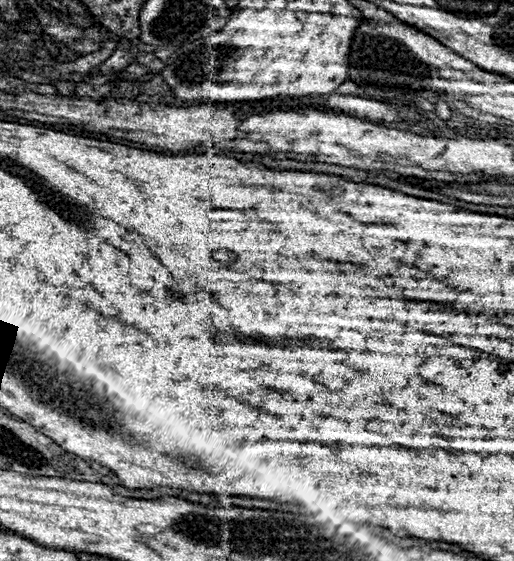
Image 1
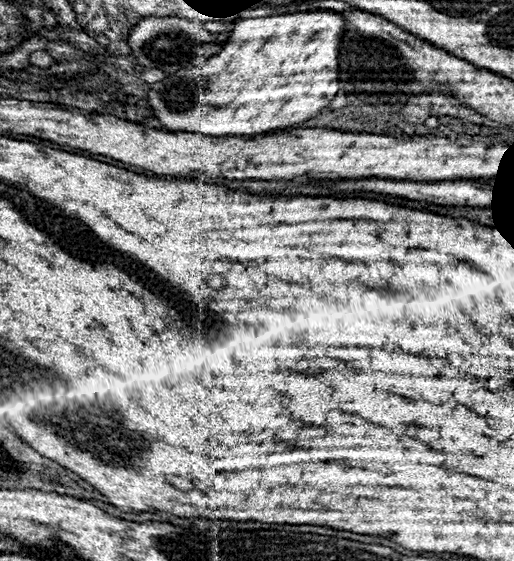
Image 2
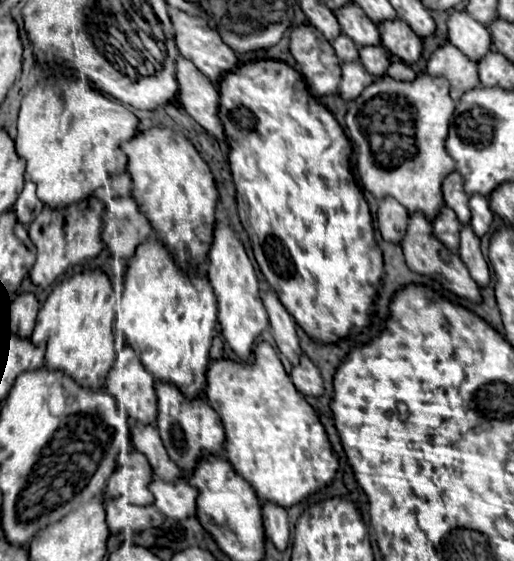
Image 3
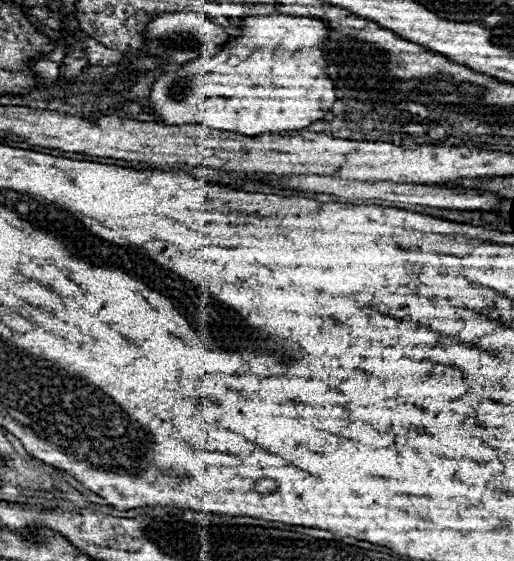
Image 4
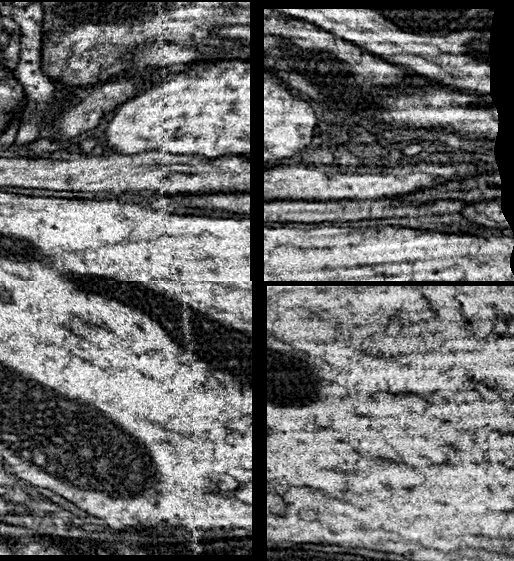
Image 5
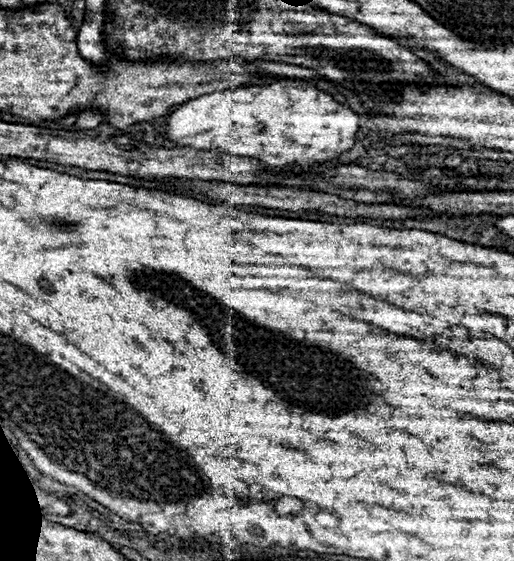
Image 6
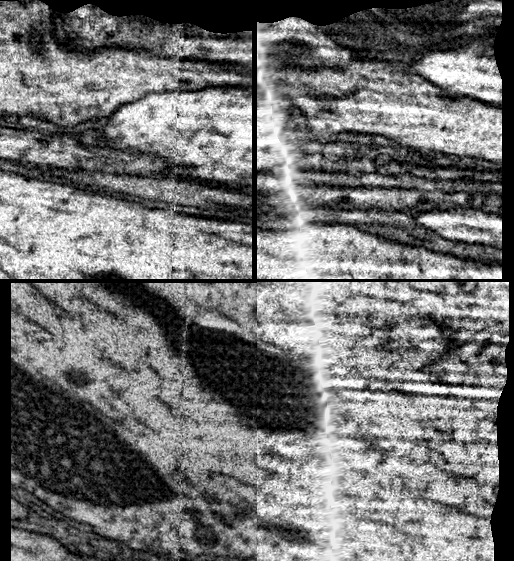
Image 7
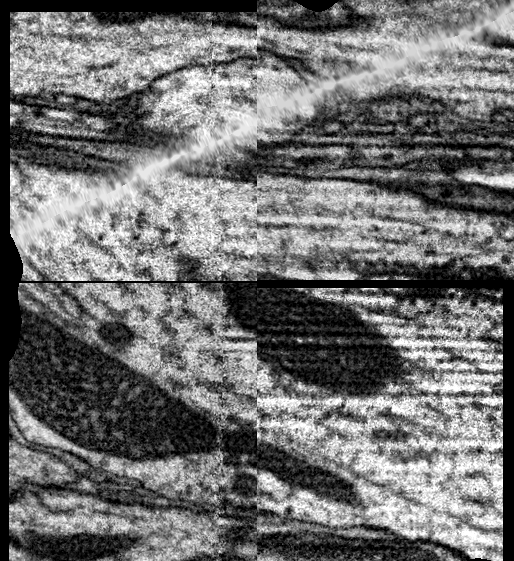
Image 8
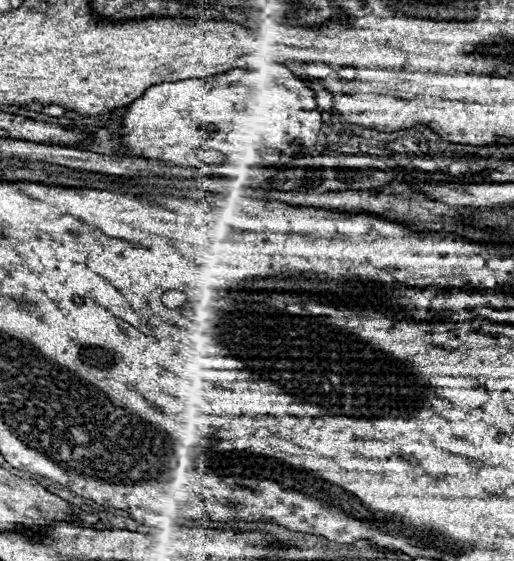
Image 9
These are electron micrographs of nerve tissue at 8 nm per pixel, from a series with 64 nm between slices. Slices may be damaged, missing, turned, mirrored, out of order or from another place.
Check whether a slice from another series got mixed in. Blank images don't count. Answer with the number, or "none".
3

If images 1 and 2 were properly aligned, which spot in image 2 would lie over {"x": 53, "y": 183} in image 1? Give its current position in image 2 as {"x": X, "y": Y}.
{"x": 43, "y": 203}

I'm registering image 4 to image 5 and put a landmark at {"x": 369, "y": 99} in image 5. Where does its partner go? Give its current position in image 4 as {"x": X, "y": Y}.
{"x": 391, "y": 81}

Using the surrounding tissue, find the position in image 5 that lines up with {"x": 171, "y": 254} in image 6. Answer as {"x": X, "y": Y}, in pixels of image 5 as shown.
{"x": 116, "y": 264}

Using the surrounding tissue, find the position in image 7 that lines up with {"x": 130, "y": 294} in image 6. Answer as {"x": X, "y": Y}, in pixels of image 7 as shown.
{"x": 86, "y": 296}

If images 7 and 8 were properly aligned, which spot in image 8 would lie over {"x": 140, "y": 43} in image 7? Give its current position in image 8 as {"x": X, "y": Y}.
{"x": 176, "y": 16}

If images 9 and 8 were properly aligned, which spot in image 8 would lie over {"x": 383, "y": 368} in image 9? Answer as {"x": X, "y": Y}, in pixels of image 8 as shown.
{"x": 383, "y": 346}

